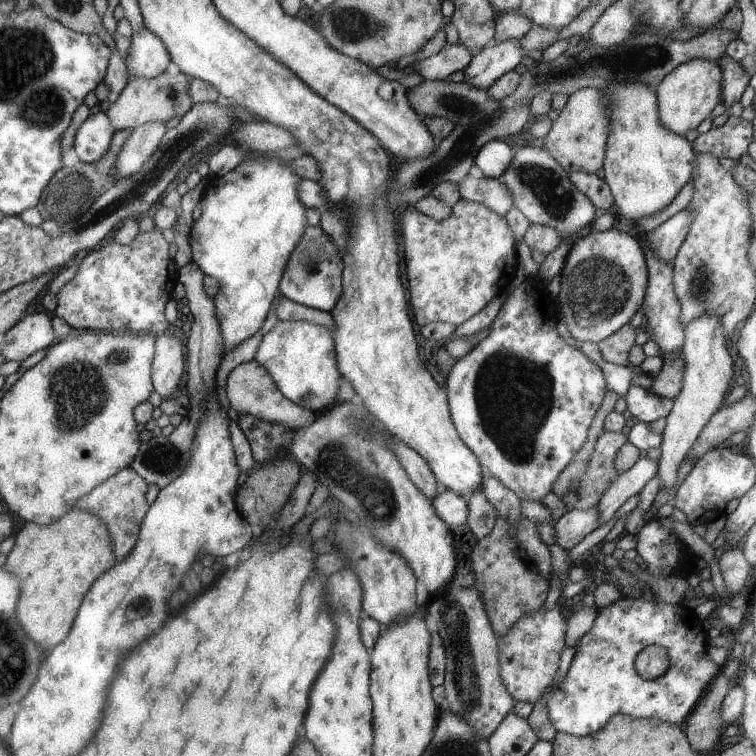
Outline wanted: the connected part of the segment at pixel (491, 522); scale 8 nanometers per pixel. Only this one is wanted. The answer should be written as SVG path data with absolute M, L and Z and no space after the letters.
M483 491L467 496L469 508L468 526L478 540L486 538L494 528L498 518L496 509L490 504Z

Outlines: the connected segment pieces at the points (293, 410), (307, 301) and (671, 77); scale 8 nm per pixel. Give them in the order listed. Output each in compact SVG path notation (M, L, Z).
M256 359L239 365L231 364L227 369L226 377L228 379L226 394L228 400L230 400L229 408L233 408L240 415L246 413L257 416L263 421L283 424L292 430L302 428L306 424L312 424L318 418L317 412L302 408L295 401L285 397L280 392L274 377L268 372L268 369L264 368L264 365Z
M308 227L302 239L300 239L299 246L292 251L291 258L287 262L287 270L283 272L282 291L286 298L292 299L297 303L314 307L318 310L332 311L339 302L343 294L343 258L338 250L338 246L334 241L320 228Z
M696 59L680 64L663 78L655 93L659 99L660 120L669 131L686 134L696 130L700 122L710 116L720 102L722 71L722 65L717 60Z

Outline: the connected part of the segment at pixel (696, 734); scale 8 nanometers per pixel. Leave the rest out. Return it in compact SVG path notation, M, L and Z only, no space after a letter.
M720 670L695 710L688 715L685 731L691 739L692 748L700 753L720 751L720 730L726 725L722 716L723 700L734 682Z

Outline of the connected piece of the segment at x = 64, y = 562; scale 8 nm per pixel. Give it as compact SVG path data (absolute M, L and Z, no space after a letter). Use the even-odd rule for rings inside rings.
M72 509L62 519L51 525L39 525L33 522L19 524L13 535L15 545L5 567L19 577L22 584L22 595L19 596L20 608L16 608L16 616L20 616L20 626L27 635L35 640L40 650L52 650L63 643L71 634L76 615L83 604L86 594L94 586L94 582L110 571L117 563L114 541L107 524L87 510Z

